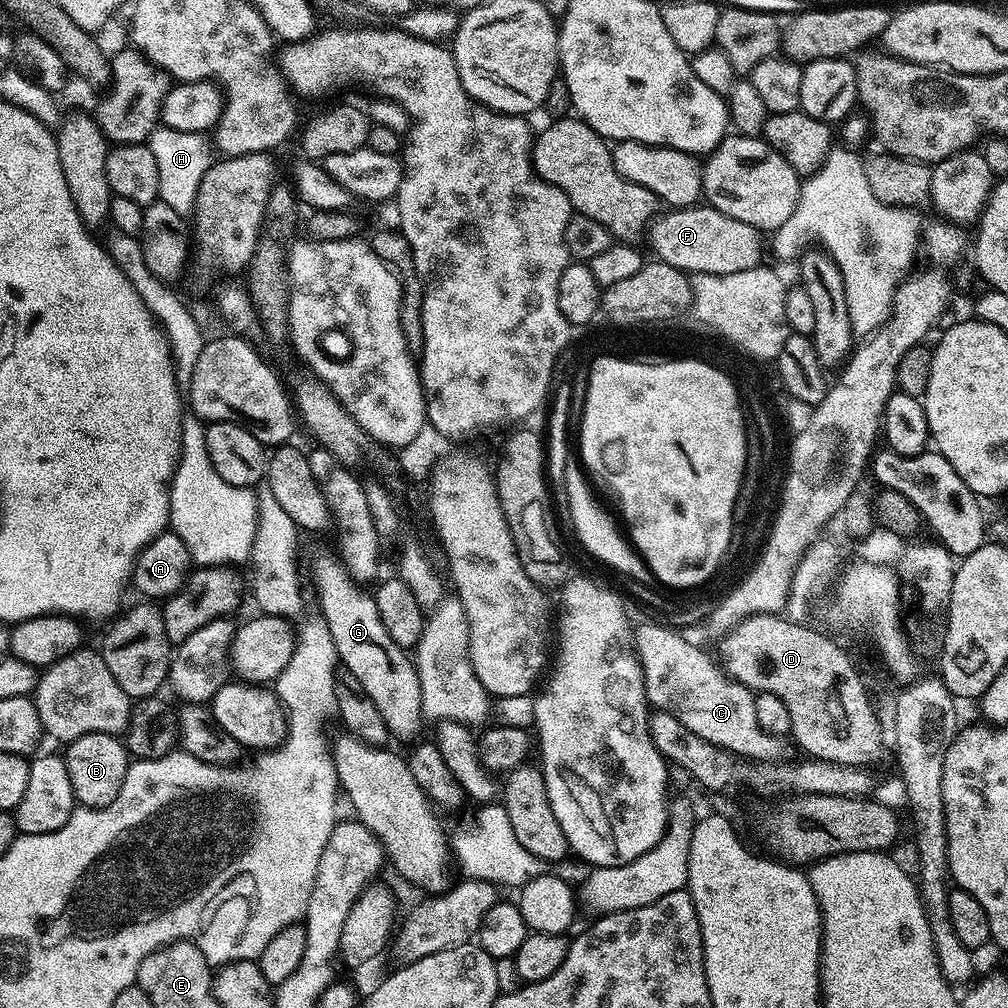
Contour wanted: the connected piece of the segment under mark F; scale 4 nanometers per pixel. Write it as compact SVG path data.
M693 206L691 208L677 208L665 211L659 215L650 226L650 237L652 236L652 248L656 251L657 261L669 264L678 269L679 272L693 274L726 275L737 274L739 271L750 271L759 268L766 252L766 240L760 229L750 226L746 222L738 222L738 218L730 218L711 206Z

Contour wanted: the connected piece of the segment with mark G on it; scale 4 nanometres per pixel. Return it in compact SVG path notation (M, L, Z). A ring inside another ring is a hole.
M333 555L322 557L312 574L316 582L316 596L324 611L322 624L330 630L339 663L350 670L358 682L362 682L362 690L366 690L370 702L378 706L378 714L382 714L382 722L386 722L389 737L414 739L426 723L422 686L413 657L400 648L390 634L386 634L386 626L382 626L382 618L378 618L375 595L368 593L367 596Z

